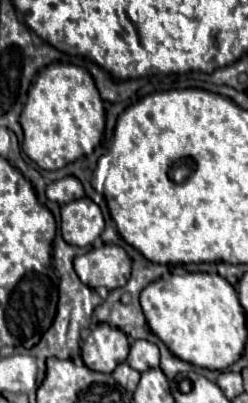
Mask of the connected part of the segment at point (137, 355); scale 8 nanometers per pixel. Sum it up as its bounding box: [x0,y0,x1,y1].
[127,339,159,371]

